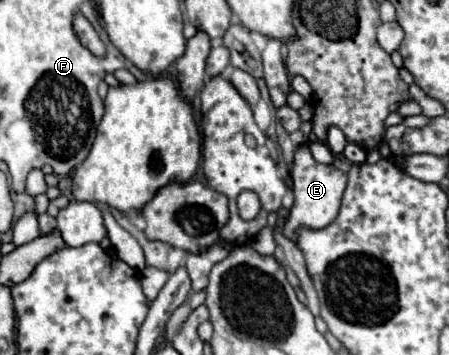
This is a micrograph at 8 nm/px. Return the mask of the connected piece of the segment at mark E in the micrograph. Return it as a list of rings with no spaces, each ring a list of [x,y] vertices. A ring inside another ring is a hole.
[[[301,146],[301,148],[297,148],[293,164],[291,164],[291,180],[293,180],[291,190],[293,190],[295,202],[293,202],[293,206],[289,210],[287,220],[285,220],[283,234],[289,240],[297,242],[297,230],[301,226],[313,228],[313,230],[321,230],[321,228],[329,226],[335,220],[335,216],[339,212],[339,206],[341,206],[341,198],[343,198],[345,186],[347,186],[347,174],[337,170],[335,166],[327,166],[327,164],[315,162],[315,158],[311,156],[309,148]]]

